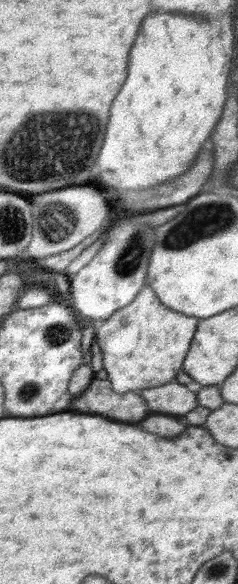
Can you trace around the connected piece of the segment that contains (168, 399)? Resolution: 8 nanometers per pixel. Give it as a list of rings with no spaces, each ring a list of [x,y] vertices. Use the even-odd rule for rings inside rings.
[[[176,379],[158,387],[139,392],[146,405],[156,414],[168,414],[184,418],[198,406],[196,388],[180,384]]]

